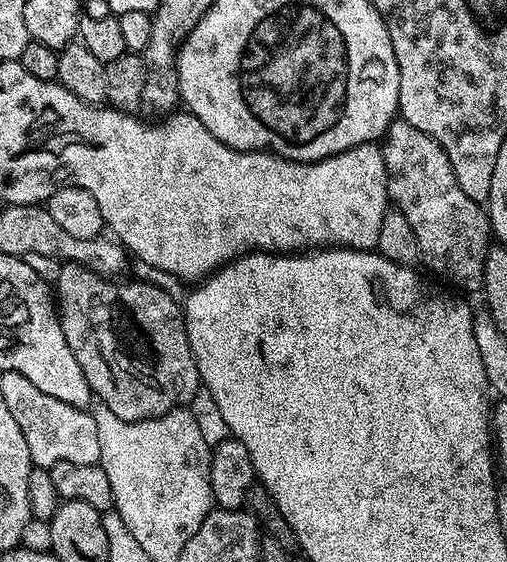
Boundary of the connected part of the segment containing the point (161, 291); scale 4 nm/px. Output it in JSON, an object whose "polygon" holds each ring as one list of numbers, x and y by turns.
{"polygon":[[64,262,60,269,60,276,53,282,53,294,57,300,57,310,61,329,65,333,65,341,69,349,73,349,73,357,77,357,77,365,81,365,81,373,85,373,85,381,89,381,92,396,102,406,108,407,117,417,121,417,130,423,136,423,142,419,156,419,167,411,173,411,187,405,187,402,201,391,201,380,199,370,193,357,193,349,189,345,187,336,187,326,183,320,183,309,180,300,175,300,163,287,158,287,155,283,115,283,114,278,106,275,98,275,95,271,90,271,88,267,81,266,80,263]]}

